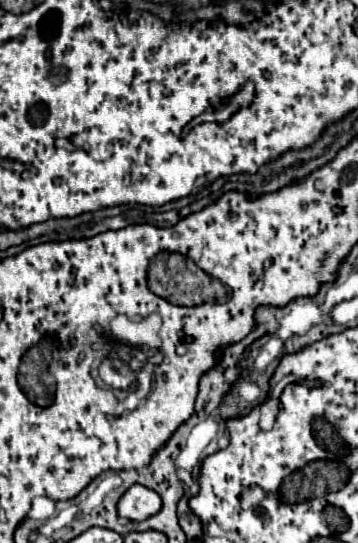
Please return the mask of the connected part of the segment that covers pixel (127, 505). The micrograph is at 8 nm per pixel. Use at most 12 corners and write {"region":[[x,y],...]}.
{"region":[[130,486],[120,502],[118,516],[146,520],[162,500],[146,486]]}

